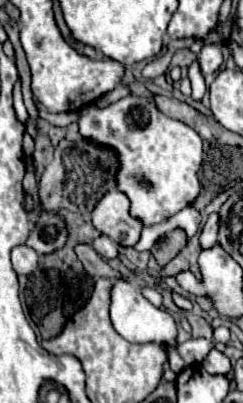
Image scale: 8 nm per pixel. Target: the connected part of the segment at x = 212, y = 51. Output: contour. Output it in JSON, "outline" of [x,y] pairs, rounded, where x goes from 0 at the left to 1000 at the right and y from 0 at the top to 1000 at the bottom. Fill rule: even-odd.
{"outline":[[[885,109],[877,114],[835,114],[835,124],[819,129],[811,149],[819,149],[827,179],[844,189],[860,189],[860,184],[885,184],[909,169],[909,159],[918,159],[918,129]]]}

